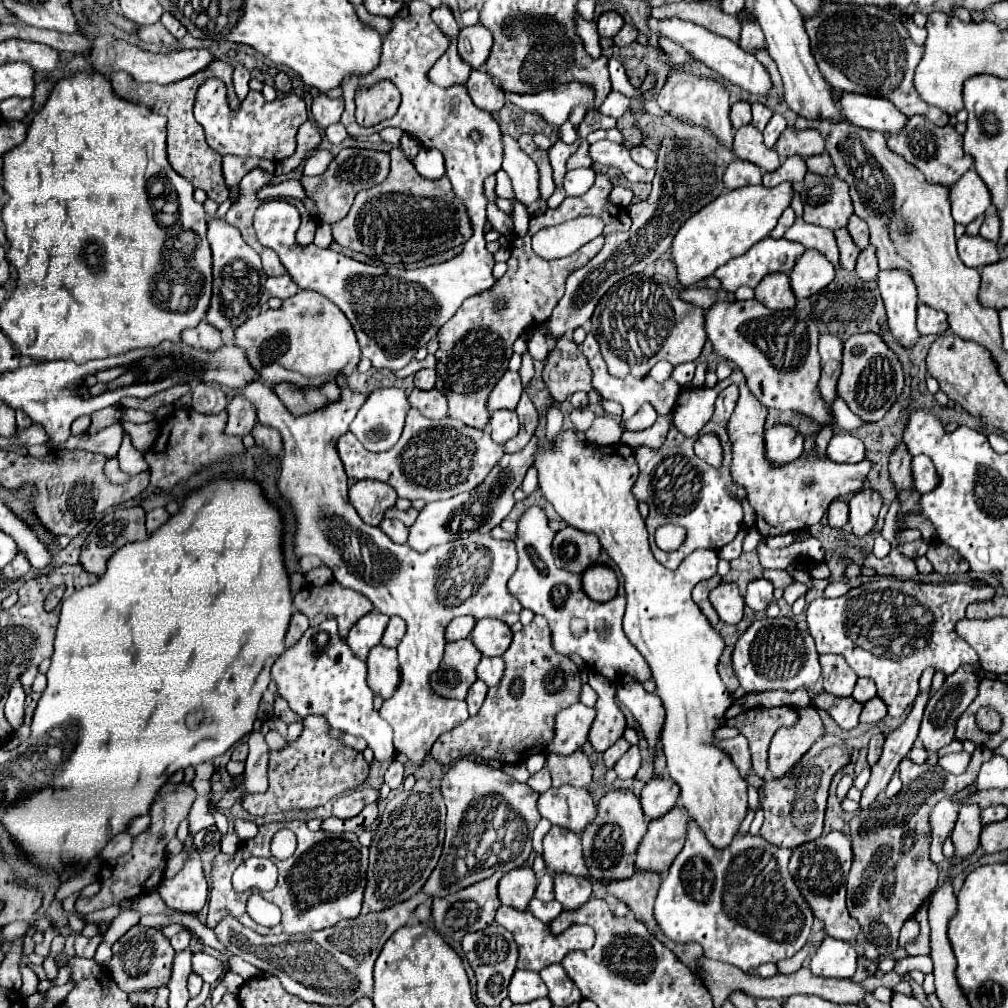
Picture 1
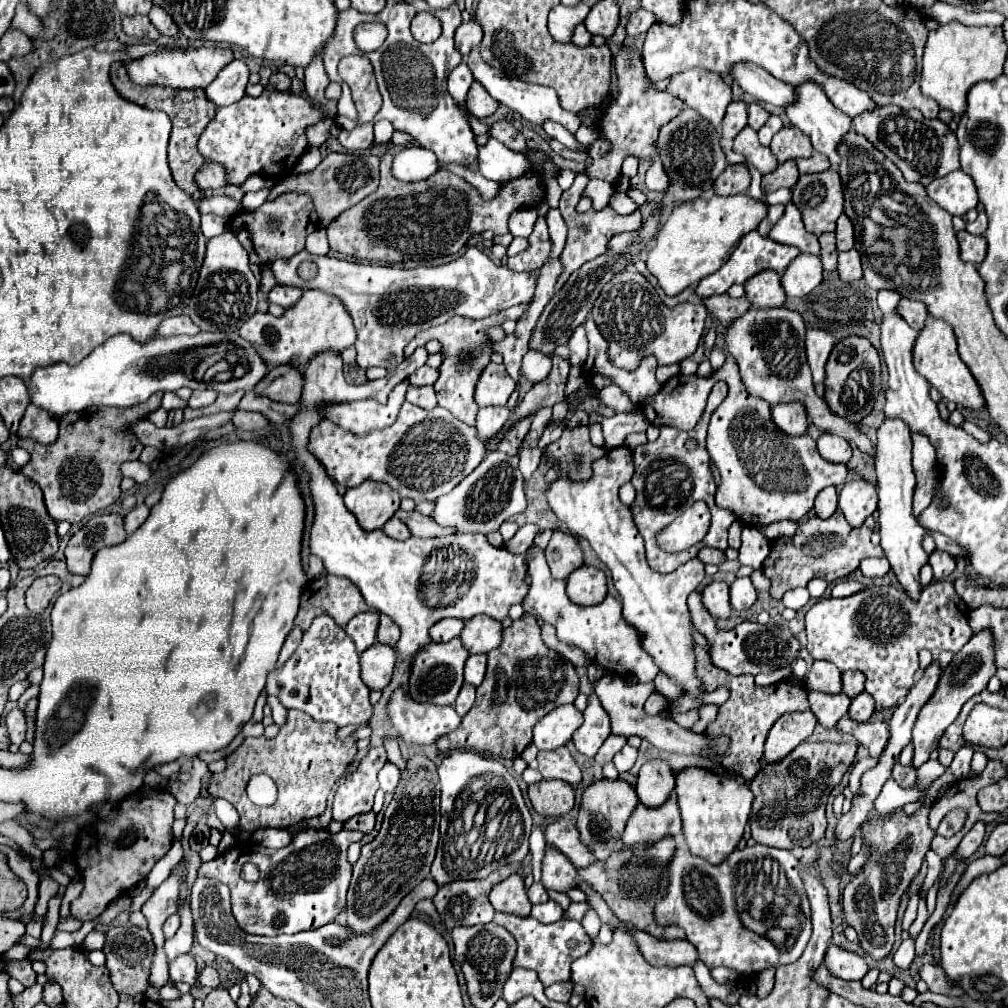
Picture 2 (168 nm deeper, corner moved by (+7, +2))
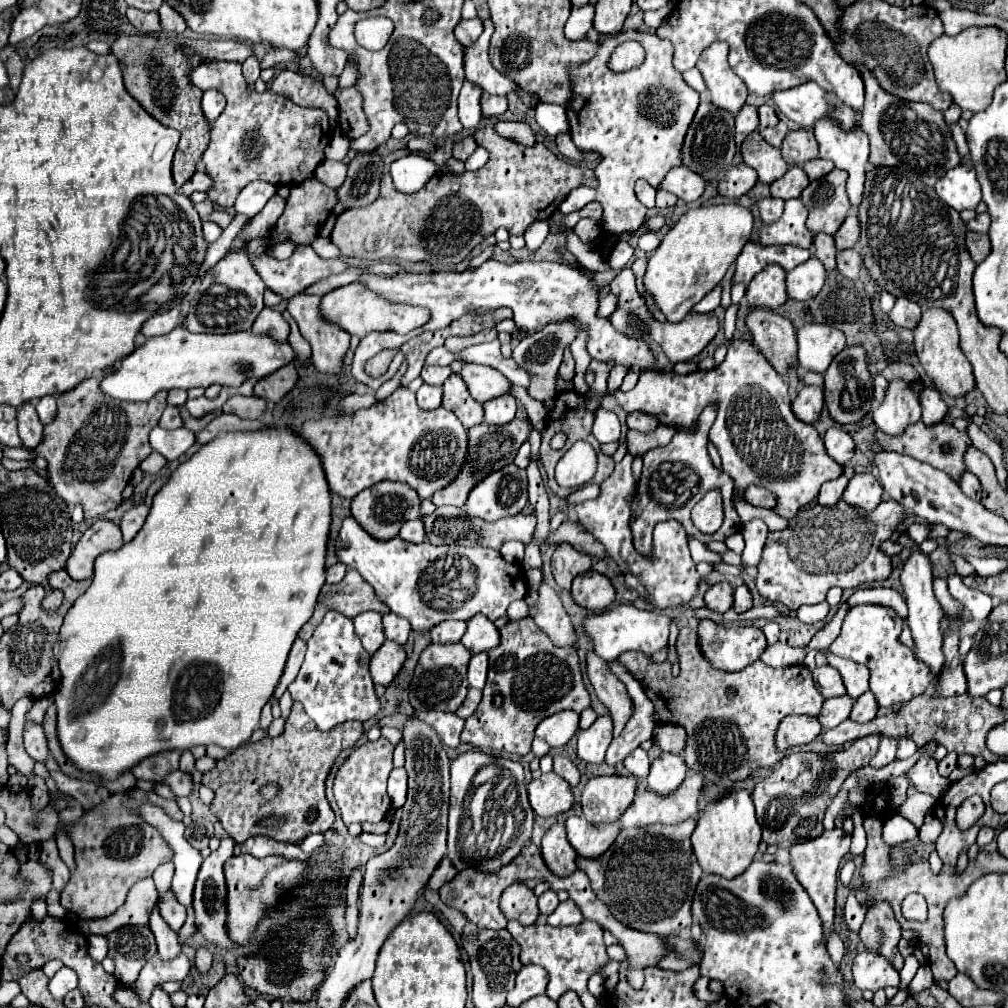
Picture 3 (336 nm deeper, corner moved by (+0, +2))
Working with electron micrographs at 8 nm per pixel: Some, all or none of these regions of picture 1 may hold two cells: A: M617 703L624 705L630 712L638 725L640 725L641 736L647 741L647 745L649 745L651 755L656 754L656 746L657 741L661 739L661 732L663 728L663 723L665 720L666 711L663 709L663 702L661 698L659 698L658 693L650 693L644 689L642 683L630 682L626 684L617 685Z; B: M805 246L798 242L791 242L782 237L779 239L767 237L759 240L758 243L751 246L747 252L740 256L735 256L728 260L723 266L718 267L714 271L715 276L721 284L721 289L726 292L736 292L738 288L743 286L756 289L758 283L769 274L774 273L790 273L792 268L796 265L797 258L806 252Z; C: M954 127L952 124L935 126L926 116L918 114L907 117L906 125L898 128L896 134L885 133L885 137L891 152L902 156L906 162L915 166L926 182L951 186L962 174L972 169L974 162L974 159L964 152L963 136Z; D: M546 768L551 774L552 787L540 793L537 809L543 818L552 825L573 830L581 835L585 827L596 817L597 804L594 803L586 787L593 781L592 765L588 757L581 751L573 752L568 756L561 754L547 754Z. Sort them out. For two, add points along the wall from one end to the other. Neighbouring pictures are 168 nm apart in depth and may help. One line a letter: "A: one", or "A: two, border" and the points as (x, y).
A: one
B: one
C: one
D: two, border (552, 787), (569, 784), (585, 789)

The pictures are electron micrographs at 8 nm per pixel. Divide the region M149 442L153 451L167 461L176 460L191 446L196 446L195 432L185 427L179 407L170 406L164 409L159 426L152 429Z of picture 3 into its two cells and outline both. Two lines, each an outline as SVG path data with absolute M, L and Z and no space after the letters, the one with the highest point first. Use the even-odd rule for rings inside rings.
M167 406L159 419L159 425L164 429L177 429L185 427L179 407Z
M160 425L155 426L149 435L149 442L153 451L167 461L176 460L185 454L191 446L196 446L195 432L186 427L164 429Z

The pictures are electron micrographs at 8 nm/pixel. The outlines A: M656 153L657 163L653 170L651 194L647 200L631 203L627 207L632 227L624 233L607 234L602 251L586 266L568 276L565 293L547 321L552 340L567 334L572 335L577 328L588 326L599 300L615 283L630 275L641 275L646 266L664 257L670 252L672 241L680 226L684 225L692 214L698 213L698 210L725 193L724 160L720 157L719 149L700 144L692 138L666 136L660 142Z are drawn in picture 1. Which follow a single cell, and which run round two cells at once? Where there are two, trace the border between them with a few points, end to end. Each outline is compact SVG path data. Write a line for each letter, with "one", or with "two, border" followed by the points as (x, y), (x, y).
A: one

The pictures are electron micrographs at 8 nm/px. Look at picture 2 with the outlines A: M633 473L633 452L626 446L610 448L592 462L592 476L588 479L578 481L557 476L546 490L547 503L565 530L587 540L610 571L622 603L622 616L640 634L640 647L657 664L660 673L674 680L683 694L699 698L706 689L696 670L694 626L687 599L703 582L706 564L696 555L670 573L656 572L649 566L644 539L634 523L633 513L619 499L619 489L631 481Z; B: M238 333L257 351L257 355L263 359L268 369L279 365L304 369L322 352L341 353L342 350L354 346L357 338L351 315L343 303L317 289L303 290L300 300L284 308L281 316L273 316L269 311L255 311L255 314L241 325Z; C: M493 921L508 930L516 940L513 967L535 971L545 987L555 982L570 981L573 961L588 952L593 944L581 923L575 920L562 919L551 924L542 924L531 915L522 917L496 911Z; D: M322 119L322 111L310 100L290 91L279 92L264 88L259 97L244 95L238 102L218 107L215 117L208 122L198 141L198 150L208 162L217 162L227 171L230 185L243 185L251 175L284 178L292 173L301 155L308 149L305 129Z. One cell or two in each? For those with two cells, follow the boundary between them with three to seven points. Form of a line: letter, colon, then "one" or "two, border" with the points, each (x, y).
A: one
B: one
C: one
D: one

